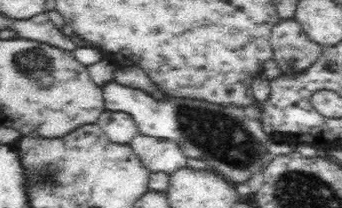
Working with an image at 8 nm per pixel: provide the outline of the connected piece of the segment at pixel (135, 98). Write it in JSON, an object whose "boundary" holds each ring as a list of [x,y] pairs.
{"boundary":[[[110,82],[103,88],[108,111],[127,112],[144,136],[174,141],[187,158],[204,160],[207,170],[214,172],[229,186],[246,184],[270,164],[270,145],[275,138],[265,131],[265,124],[252,105],[202,100],[196,96],[152,98],[145,90],[136,90]]]}

